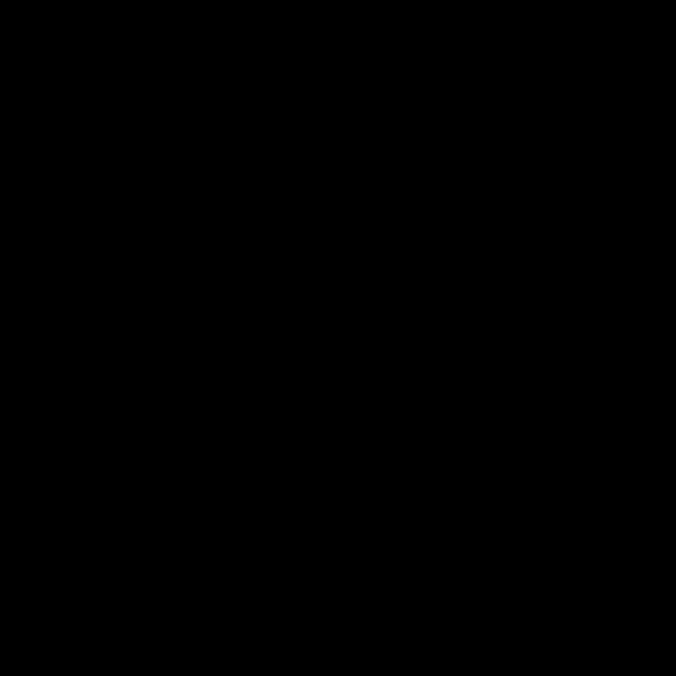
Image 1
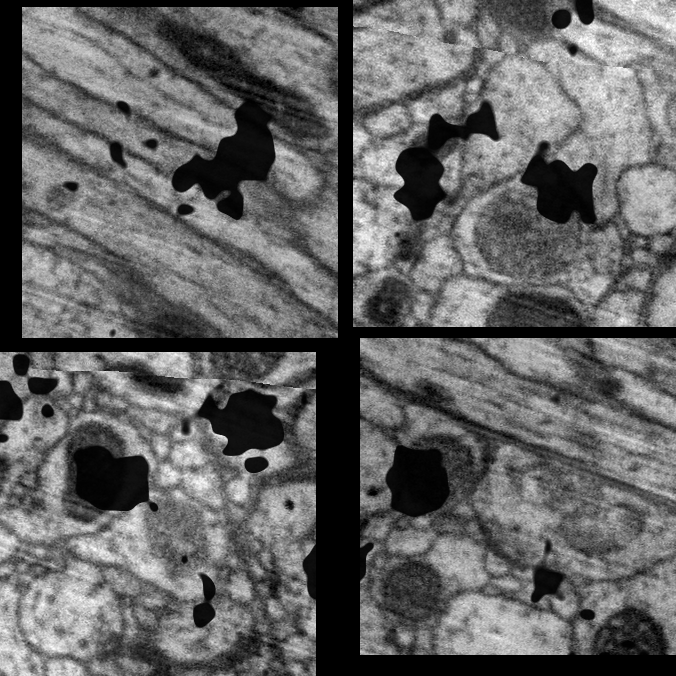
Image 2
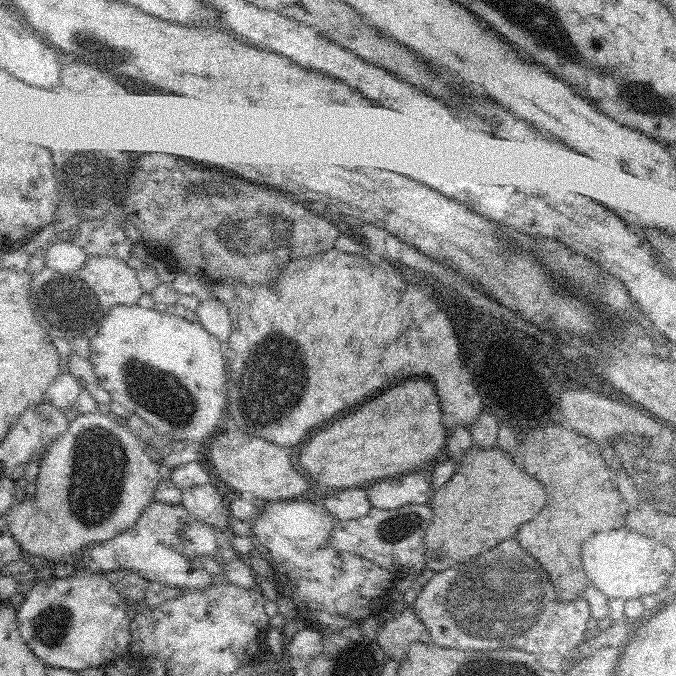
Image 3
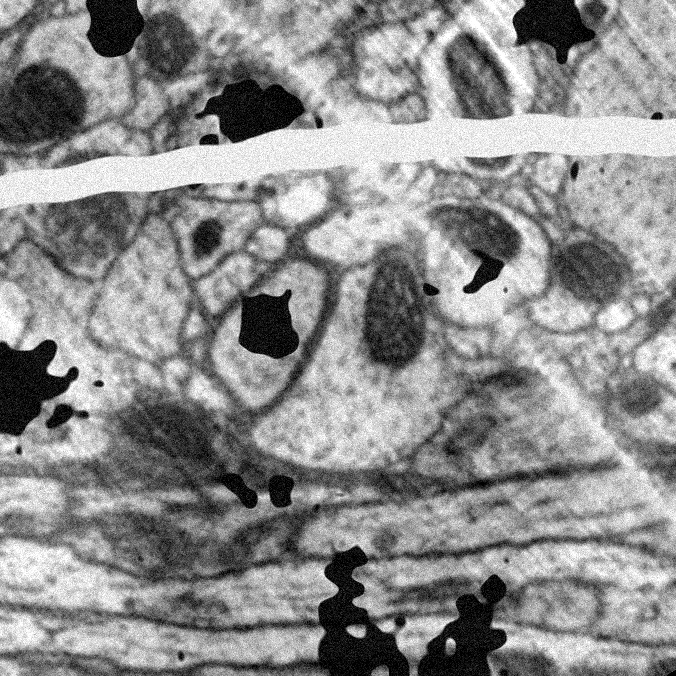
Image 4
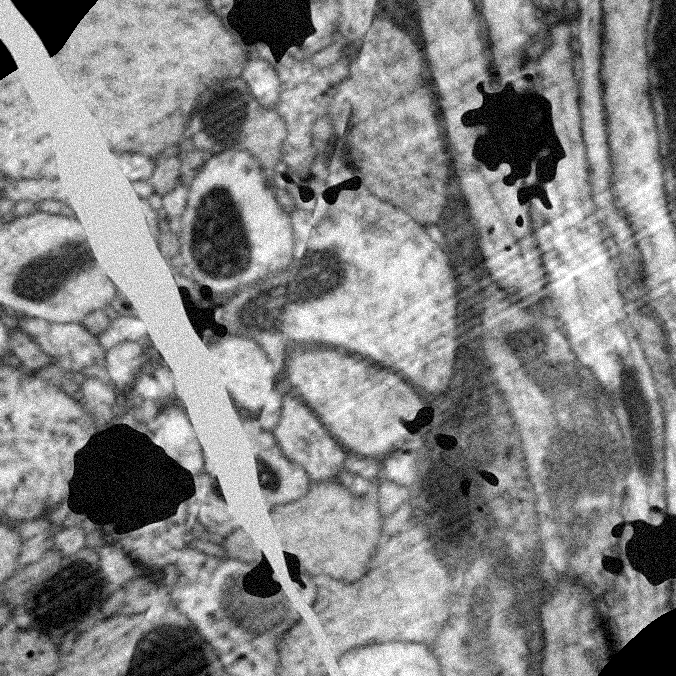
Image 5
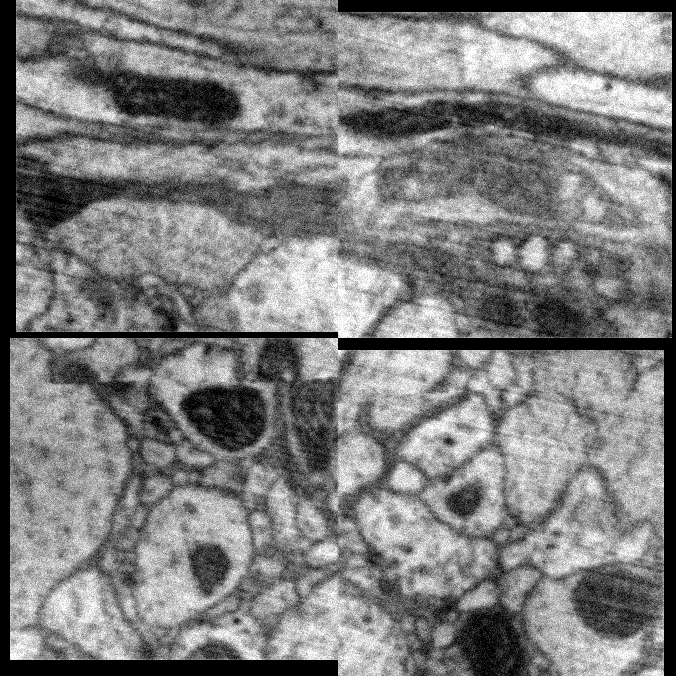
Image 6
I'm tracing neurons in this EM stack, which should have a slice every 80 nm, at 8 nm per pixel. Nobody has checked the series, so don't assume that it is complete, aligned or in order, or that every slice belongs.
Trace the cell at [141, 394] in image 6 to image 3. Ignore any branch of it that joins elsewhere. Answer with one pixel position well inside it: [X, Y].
[69, 304]

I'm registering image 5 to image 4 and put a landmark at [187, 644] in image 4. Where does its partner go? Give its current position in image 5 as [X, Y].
[673, 411]

